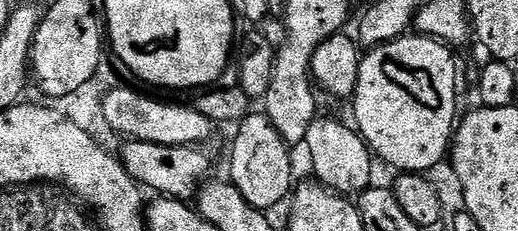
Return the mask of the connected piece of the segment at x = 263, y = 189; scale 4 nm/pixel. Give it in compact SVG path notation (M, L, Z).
M249 114L239 121L240 133L232 140L232 176L230 183L250 202L250 206L261 210L276 208L289 199L294 188L292 180L292 156L290 146L274 130L274 126L263 114Z

